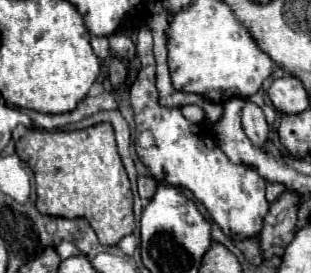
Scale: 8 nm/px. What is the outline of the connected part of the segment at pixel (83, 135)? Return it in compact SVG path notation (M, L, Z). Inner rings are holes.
M110 123L54 133L30 129L16 141L16 153L36 175L36 207L42 215L66 219L84 217L98 233L102 245L118 245L124 235L134 233L130 181L118 155Z

